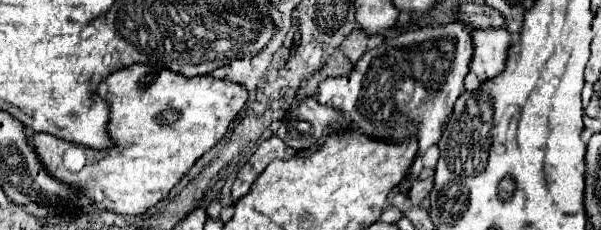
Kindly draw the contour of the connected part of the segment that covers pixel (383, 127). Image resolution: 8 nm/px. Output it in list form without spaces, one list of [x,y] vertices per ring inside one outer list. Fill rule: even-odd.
[[[457,20],[445,26],[427,26],[389,36],[383,44],[367,50],[351,74],[329,78],[319,86],[319,104],[341,110],[361,134],[391,144],[401,144],[411,138],[417,140],[419,150],[409,168],[409,176],[389,194],[389,202],[399,190],[407,188],[411,174],[421,174],[421,156],[429,146],[439,142],[457,98],[465,92],[463,80],[473,60],[473,30],[471,24]],[[417,78],[425,78],[425,84]]]

